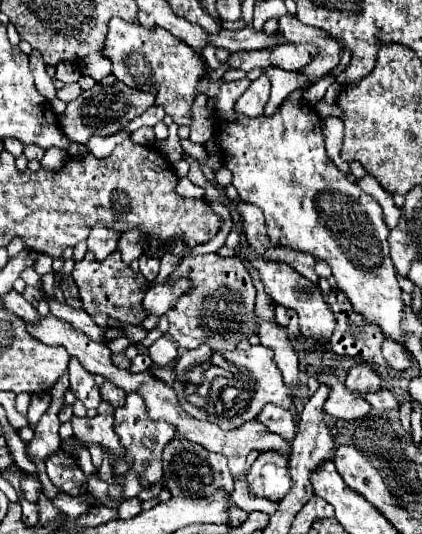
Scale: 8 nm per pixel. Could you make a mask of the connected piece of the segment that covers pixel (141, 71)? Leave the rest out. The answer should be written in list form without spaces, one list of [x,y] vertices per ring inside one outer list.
[[[115,17],[109,21],[103,55],[113,61],[113,75],[119,81],[129,87],[143,87],[143,83],[153,85],[157,89],[155,103],[163,105],[167,115],[171,115],[177,125],[191,125],[191,107],[197,97],[197,85],[207,73],[203,55],[193,51],[193,47],[181,43],[165,29],[147,31],[145,27],[125,23],[123,19]]]

